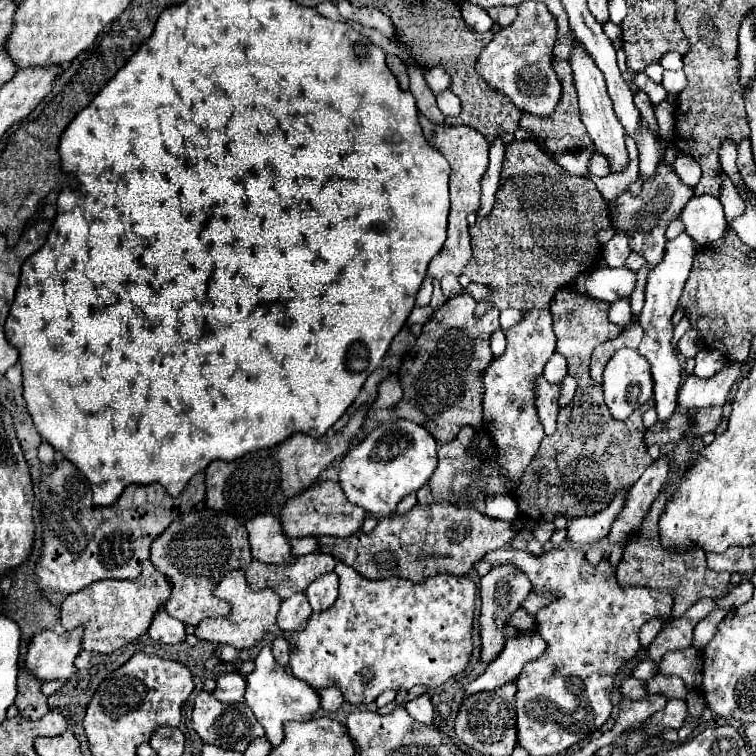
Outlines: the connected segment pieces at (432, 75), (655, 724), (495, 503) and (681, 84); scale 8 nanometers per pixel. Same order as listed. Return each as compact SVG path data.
M433 67L433 69L425 71L425 81L427 81L427 85L429 85L429 89L431 89L433 93L441 93L441 91L447 91L447 89L449 89L451 76L445 69Z
M671 699L667 703L667 707L659 713L655 713L651 719L647 719L647 729L655 735L655 731L659 731L659 727L671 727L671 729L681 729L685 723L689 721L689 713L687 713L687 703L683 699Z
M497 495L493 499L485 499L483 507L485 515L491 515L493 519L503 519L503 521L513 521L517 517L517 501L509 495Z
M665 71L663 73L663 87L667 91L675 91L675 93L681 93L687 85L687 77L683 71Z

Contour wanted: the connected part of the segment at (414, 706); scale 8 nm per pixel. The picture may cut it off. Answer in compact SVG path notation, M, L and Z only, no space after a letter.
M419 695L417 699L409 701L409 703L405 705L405 709L407 709L407 713L409 713L415 721L419 721L419 723L423 723L423 725L431 725L431 723L433 723L435 711L433 711L431 699L429 699L427 695Z

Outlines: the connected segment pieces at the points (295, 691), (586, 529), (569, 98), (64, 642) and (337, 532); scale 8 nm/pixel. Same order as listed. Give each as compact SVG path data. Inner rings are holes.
M271 642L267 643L261 649L261 653L255 659L257 669L251 675L247 675L245 703L253 709L255 715L259 715L259 723L265 727L265 737L271 743L271 747L277 747L283 741L283 723L313 719L313 715L319 709L319 695L315 693L315 689L309 687L309 683L303 683L301 679L289 675L283 667L275 663L271 645Z
M629 487L627 489L621 489L613 499L611 503L607 505L605 511L593 515L593 517L577 517L577 519L571 519L569 521L569 527L567 527L567 539L577 543L579 547L587 549L591 547L593 543L601 541L603 537L609 535L611 531L611 525L615 521L615 517L623 511L623 505L625 505L625 499L627 499L627 493L629 493Z
M555 59L553 67L559 75L559 81L563 85L563 95L561 95L561 103L555 107L553 115L549 117L521 117L519 125L523 129L531 129L537 135L541 135L547 143L547 151L549 153L563 153L563 151L573 151L573 149L585 149L591 145L591 139L587 135L587 129L583 127L583 121L579 119L579 107L577 107L577 95L575 95L575 85L573 85L573 71L571 65L565 61Z
M83 627L57 637L53 631L41 631L31 639L25 655L25 667L41 681L71 679L77 669L73 665L81 651Z
M319 481L315 487L303 491L303 495L297 495L295 499L287 499L283 509L279 511L279 521L283 525L283 531L289 539L295 537L349 537L353 535L365 519L365 511L361 507L355 507L353 503L347 503L347 497L343 495L343 489L335 481Z

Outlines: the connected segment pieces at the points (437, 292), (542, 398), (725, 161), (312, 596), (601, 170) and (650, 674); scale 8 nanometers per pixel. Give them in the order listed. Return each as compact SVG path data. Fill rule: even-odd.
M437 279L433 280L433 286L434 288L433 288L432 299L429 305L432 307L434 311L436 311L445 304L447 298L445 298L445 296L443 295L441 291L440 282Z
M539 377L535 381L535 405L537 405L537 415L545 429L545 435L555 433L555 419L559 411L557 397L559 397L559 385L547 383L545 377Z
M727 139L727 141L721 145L721 149L719 149L719 161L721 161L723 171L729 175L729 179L739 183L741 177L739 177L739 171L737 171L737 167L735 167L735 159L737 159L737 147L735 147L735 143L733 143L731 139Z
M327 573L321 575L319 579L315 579L307 589L307 601L313 607L313 611L321 611L325 607L329 607L335 599L337 599L337 575L335 573Z
M593 153L591 157L591 163L589 163L589 173L595 175L595 177L607 177L609 171L607 171L607 159L603 159L599 153Z
M643 661L643 663L639 663L637 667L635 667L635 671L633 671L633 675L637 677L637 679L641 679L641 681L649 681L649 679L653 679L655 675L659 673L659 665L653 661Z

